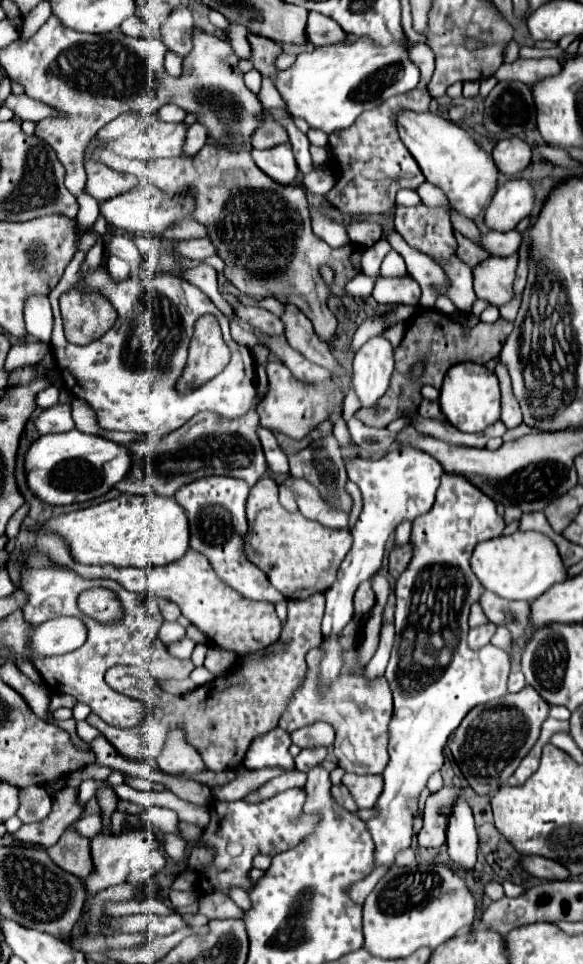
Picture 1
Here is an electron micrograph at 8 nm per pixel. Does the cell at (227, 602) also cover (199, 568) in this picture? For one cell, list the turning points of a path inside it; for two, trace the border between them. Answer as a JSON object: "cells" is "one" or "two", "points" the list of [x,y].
{"cells":"one","points":[[203,594]]}

